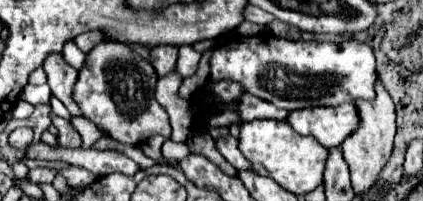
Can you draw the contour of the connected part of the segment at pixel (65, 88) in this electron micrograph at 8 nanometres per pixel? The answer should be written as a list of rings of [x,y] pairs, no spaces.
[[[48,54],[44,60],[44,70],[48,74],[48,86],[52,94],[64,102],[70,114],[82,116],[82,112],[78,110],[78,106],[74,106],[74,100],[70,98],[70,90],[74,88],[78,72],[64,60],[62,54]]]

